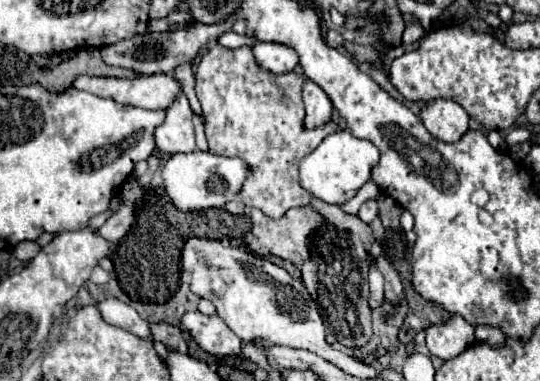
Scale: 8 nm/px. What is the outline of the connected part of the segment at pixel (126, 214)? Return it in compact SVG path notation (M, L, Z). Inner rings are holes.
M120 202L118 210L106 220L106 224L100 228L100 234L104 238L108 238L110 242L118 244L126 234L128 230L132 228L132 222L136 220L136 206L134 204L126 204L126 202Z

